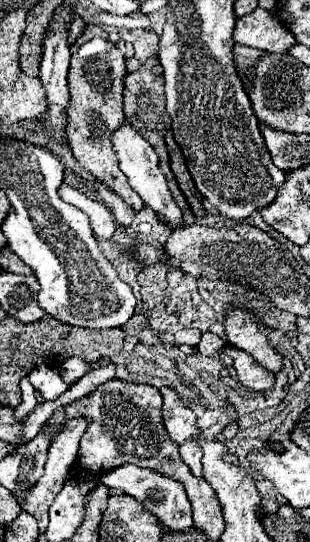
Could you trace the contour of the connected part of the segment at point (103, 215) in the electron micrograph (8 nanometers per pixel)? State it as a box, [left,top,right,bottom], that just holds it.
[60,185,114,239]

